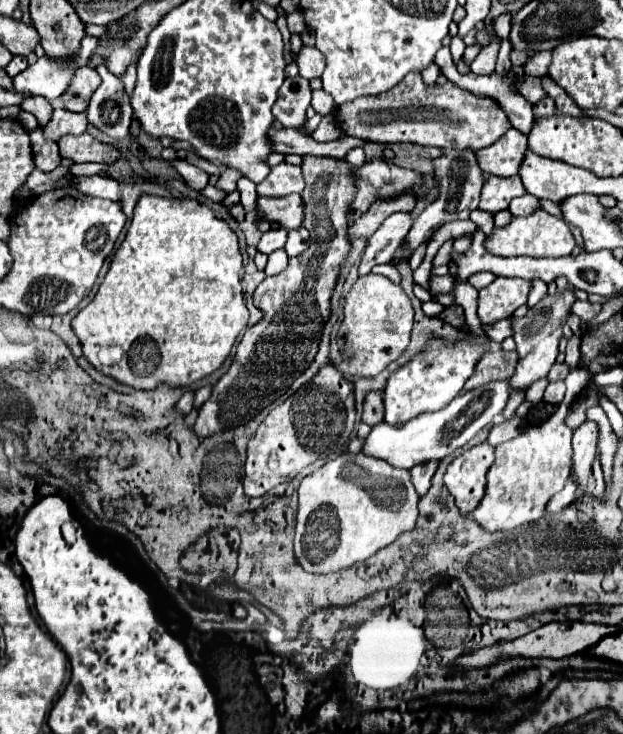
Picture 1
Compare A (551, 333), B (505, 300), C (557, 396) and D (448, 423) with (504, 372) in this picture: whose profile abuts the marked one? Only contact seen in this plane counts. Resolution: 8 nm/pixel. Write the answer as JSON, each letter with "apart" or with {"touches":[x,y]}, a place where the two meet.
{"A":{"touches":[516,363]},"B":"apart","C":"apart","D":{"touches":[486,383]}}

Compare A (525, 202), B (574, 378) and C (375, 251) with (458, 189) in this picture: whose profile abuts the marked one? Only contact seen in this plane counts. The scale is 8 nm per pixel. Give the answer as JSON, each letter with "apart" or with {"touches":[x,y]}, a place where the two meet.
{"A":"apart","B":"apart","C":{"touches":[408,231]}}

